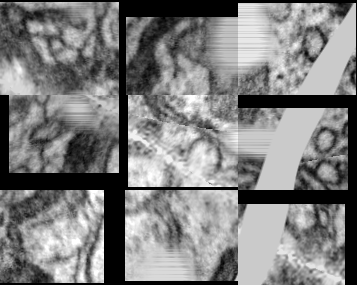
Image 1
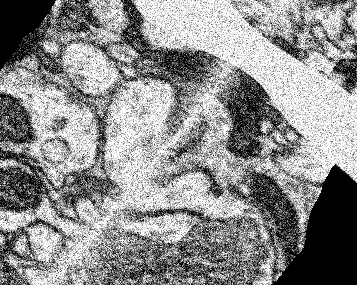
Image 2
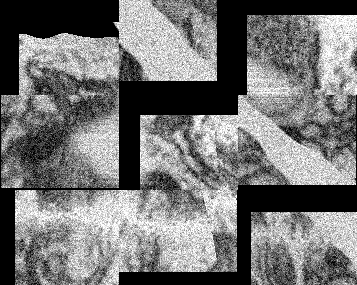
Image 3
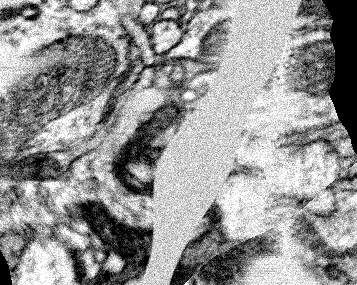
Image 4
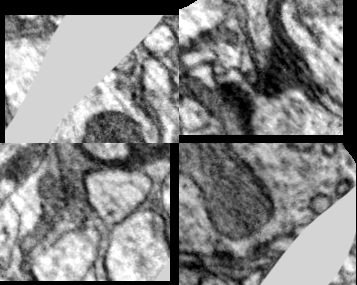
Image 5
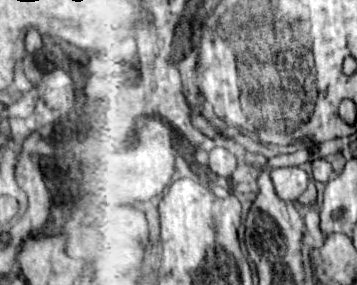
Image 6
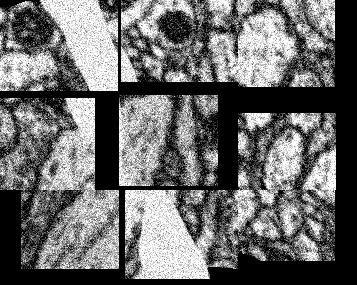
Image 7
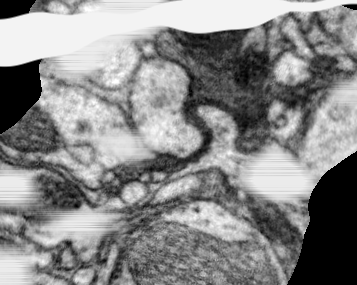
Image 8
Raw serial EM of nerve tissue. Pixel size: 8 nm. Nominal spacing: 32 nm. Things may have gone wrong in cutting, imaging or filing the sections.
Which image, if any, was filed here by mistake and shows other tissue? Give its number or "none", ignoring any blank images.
7

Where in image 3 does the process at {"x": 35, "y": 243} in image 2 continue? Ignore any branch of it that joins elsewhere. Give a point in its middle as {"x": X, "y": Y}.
{"x": 280, "y": 220}

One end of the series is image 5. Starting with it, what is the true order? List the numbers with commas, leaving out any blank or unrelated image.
5, 1, 3, 4, 6, 8, 2

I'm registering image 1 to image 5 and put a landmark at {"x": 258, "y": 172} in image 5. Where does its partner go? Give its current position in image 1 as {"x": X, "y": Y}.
{"x": 266, "y": 73}

